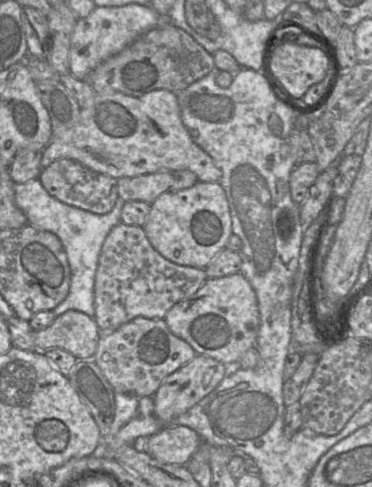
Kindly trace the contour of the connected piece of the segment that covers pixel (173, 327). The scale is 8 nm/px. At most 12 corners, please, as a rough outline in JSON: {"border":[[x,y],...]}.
{"border":[[240,272],[208,278],[164,320],[226,374],[255,347],[256,293]]}

